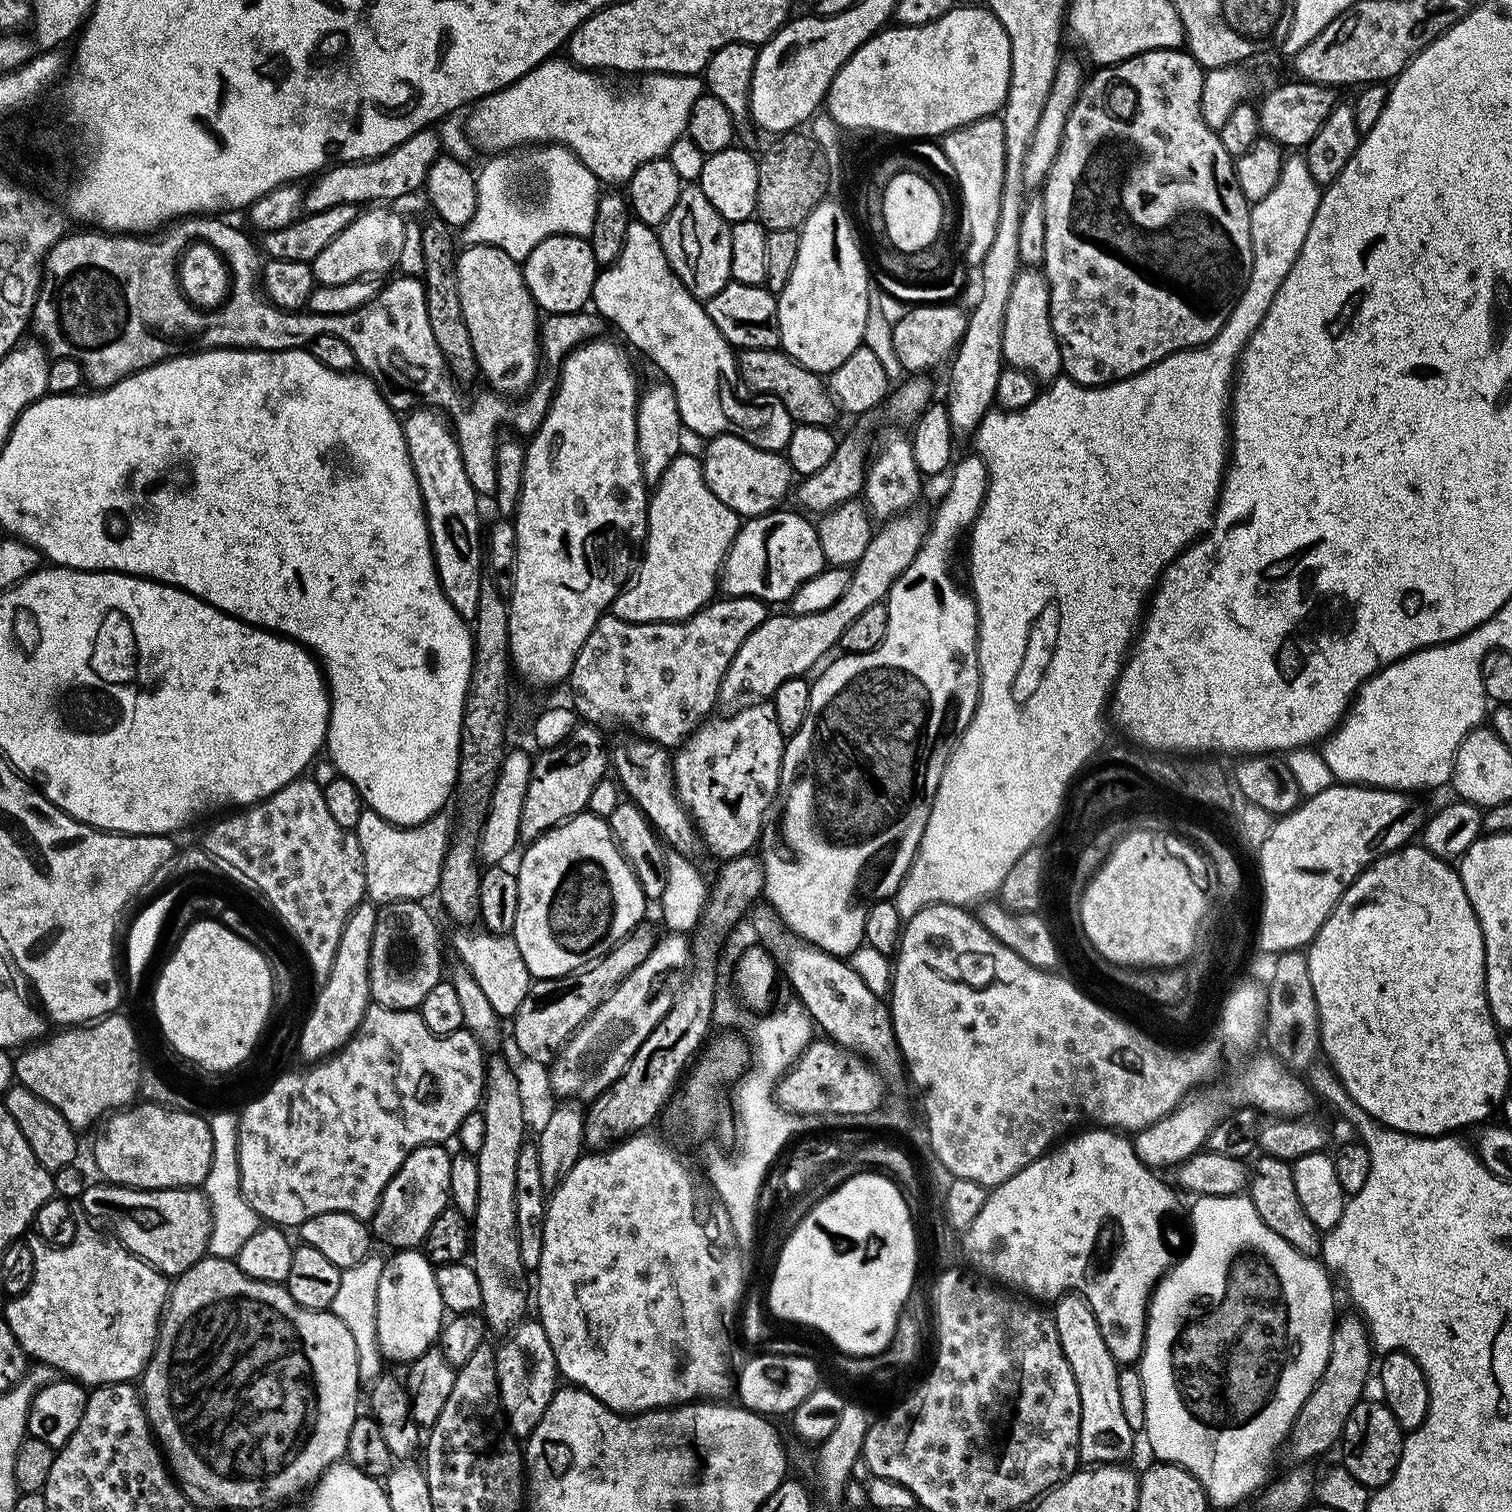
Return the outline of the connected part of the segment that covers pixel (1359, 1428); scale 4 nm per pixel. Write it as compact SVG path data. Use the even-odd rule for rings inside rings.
M1361 1398L1350 1410L1350 1418L1346 1418L1346 1426L1340 1435L1338 1453L1342 1465L1369 1490L1384 1488L1386 1482L1394 1478L1394 1470L1398 1470L1398 1462L1402 1458L1402 1446L1406 1439L1403 1428L1398 1426L1394 1414L1384 1405L1383 1399L1368 1400Z

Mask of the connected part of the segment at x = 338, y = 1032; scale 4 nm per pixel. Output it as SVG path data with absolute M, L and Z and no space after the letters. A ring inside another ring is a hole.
M371 902L359 904L350 914L346 930L342 930L342 938L334 954L334 966L330 968L324 989L316 996L319 1003L304 1034L303 1050L307 1056L328 1056L340 1051L358 1030L370 1006L370 946L374 942L377 911L377 905Z

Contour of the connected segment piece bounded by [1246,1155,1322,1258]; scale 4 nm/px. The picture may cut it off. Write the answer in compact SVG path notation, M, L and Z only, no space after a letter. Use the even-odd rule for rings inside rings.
M1261 1155L1259 1159L1256 1169L1251 1169L1250 1179L1246 1185L1246 1192L1254 1210L1258 1210L1258 1218L1262 1218L1262 1222L1266 1222L1266 1226L1270 1226L1270 1230L1274 1230L1278 1238L1286 1238L1286 1242L1290 1242L1294 1250L1313 1258L1319 1257L1322 1252L1322 1233L1318 1226L1314 1226L1314 1222L1310 1222L1306 1210L1302 1210L1302 1202L1298 1202L1291 1163L1266 1155Z

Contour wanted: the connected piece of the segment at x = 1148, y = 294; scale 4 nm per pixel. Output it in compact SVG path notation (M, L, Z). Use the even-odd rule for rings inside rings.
M1159 48L1158 50L1143 52L1134 58L1124 60L1121 64L1101 67L1099 70L1096 70L1093 76L1091 73L1085 79L1084 86L1080 89L1080 97L1076 99L1070 114L1066 118L1066 126L1062 134L1062 146L1058 150L1058 158L1054 158L1054 166L1050 166L1050 174L1044 179L1042 185L1042 199L1044 201L1044 209L1046 210L1046 254L1044 255L1042 271L1050 290L1050 326L1054 330L1054 338L1058 342L1060 367L1067 379L1075 380L1078 384L1103 386L1115 384L1117 380L1128 380L1131 376L1138 375L1142 370L1162 362L1162 358L1166 358L1170 354L1185 352L1188 348L1198 348L1201 344L1210 342L1218 334L1218 330L1222 330L1222 326L1226 326L1226 318L1230 318L1238 298L1246 290L1246 282L1250 282L1250 270L1252 269L1250 218L1252 217L1252 209L1250 201L1246 199L1238 186L1233 156L1226 154L1226 146L1222 146L1219 131L1206 126L1206 122L1202 118L1202 82L1204 81L1204 74L1205 69L1201 68L1199 62L1186 50L1181 50L1180 48ZM1192 212L1201 212L1202 215L1209 216L1212 220L1192 220Z

